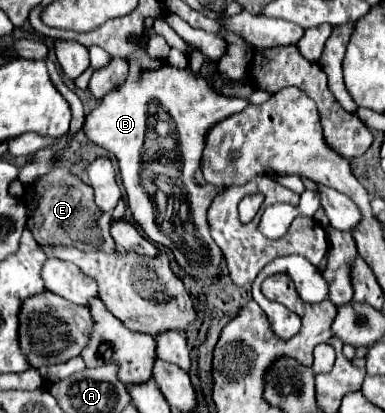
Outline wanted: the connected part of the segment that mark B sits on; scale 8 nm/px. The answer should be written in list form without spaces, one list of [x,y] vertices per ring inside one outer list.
[[[144,31],[142,37],[130,35],[128,39],[138,43],[138,49],[128,55],[128,77],[120,87],[102,97],[100,105],[86,117],[84,131],[90,141],[118,157],[122,183],[128,193],[128,207],[146,237],[156,245],[166,245],[172,251],[178,267],[182,267],[192,279],[212,285],[220,277],[220,263],[224,255],[210,235],[206,213],[218,195],[218,189],[204,181],[200,171],[200,157],[206,141],[206,131],[218,123],[218,119],[226,119],[232,113],[242,111],[248,101],[240,97],[222,97],[214,93],[214,89],[190,69],[176,69],[162,59],[150,57],[146,53],[146,45],[142,45],[142,41],[150,39],[148,31]]]

